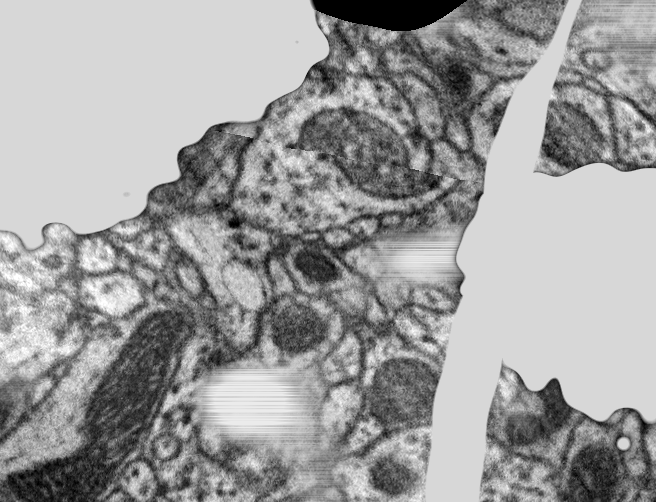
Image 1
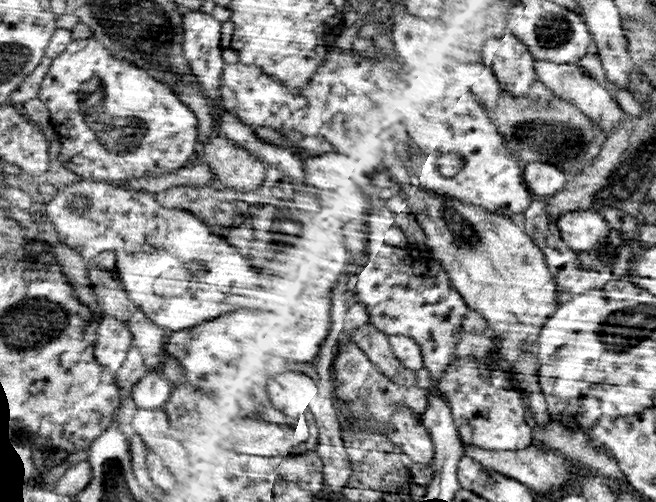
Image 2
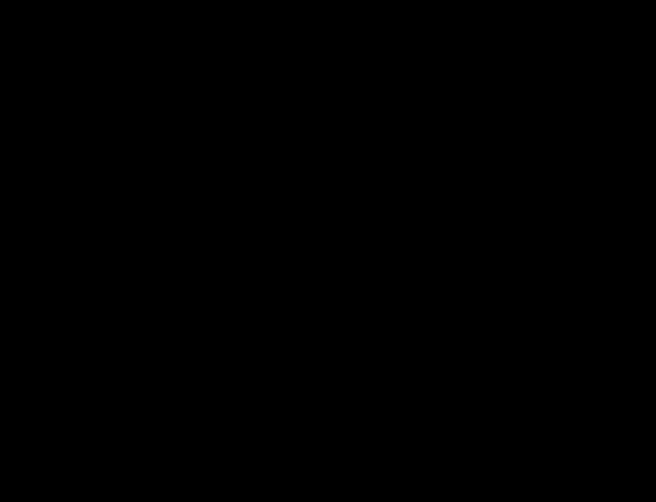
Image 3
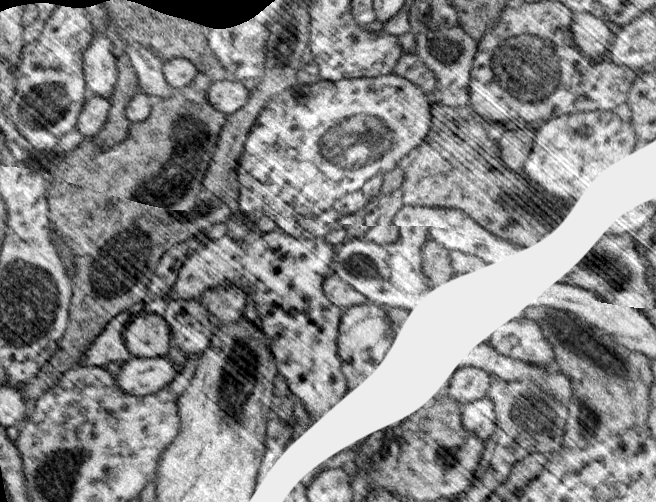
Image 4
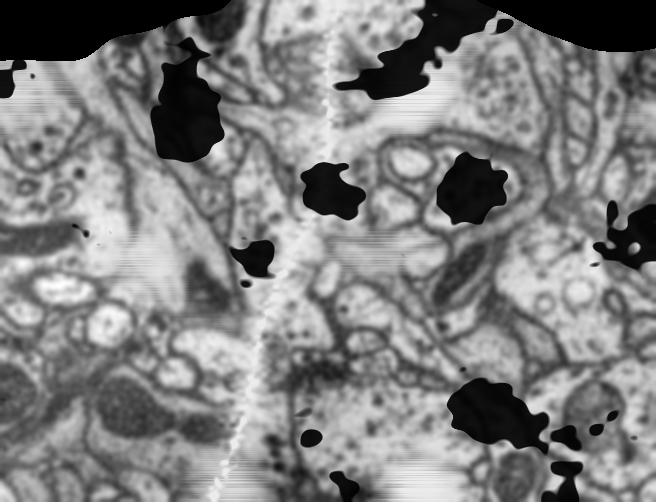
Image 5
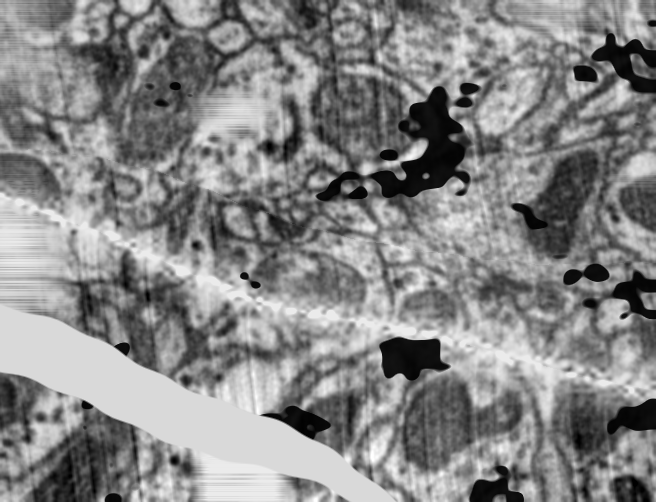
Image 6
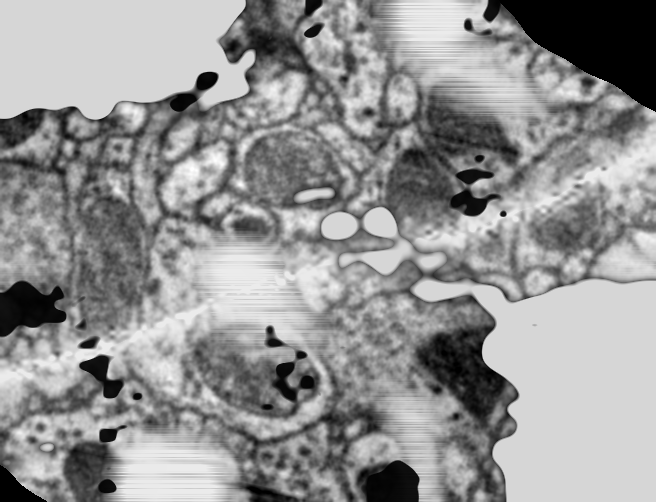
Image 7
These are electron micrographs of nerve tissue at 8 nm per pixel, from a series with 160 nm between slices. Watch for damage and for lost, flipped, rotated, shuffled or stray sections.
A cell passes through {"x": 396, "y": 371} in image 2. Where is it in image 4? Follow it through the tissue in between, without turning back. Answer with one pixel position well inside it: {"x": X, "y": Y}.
{"x": 438, "y": 271}

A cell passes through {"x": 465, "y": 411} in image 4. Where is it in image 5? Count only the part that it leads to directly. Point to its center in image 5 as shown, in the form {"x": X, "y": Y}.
{"x": 389, "y": 208}

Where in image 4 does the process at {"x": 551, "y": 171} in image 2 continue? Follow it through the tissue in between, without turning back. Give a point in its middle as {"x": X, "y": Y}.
{"x": 285, "y": 279}

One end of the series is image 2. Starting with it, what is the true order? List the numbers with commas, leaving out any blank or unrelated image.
2, 5, 4, 1, 7, 6

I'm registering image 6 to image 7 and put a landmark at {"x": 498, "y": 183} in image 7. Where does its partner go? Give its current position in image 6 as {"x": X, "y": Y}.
{"x": 506, "y": 390}

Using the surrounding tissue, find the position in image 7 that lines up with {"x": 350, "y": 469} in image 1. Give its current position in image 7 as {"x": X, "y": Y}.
{"x": 426, "y": 85}

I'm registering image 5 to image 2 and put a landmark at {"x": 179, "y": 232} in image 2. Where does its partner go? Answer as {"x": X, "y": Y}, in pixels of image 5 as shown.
{"x": 542, "y": 303}

